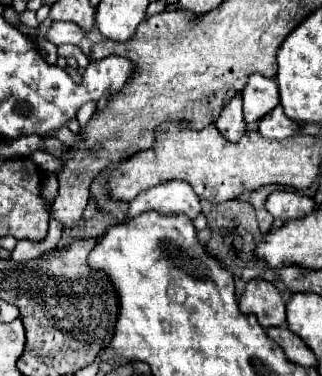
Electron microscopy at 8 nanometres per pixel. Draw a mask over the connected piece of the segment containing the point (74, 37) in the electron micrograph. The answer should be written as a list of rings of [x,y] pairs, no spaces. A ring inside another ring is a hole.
[[[54,21],[50,25],[50,29],[46,31],[46,39],[54,45],[62,45],[62,43],[72,43],[78,45],[84,37],[84,31],[74,25],[74,23],[62,23],[62,21]]]

